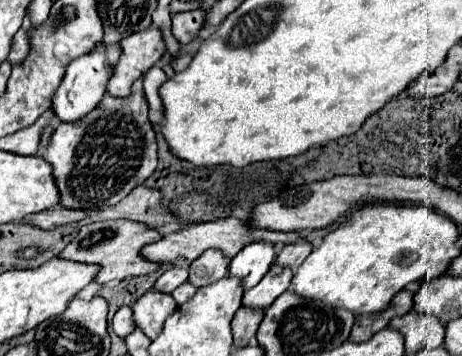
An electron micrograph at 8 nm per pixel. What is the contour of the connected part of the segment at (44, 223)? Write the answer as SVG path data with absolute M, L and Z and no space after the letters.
M60 204L46 210L46 212L38 212L38 214L30 214L26 216L22 222L28 224L28 226L34 226L34 228L40 228L40 230L52 230L56 226L62 226L62 224L72 224L72 222L78 222L82 218L86 218L90 212L70 212L68 208L62 208Z

